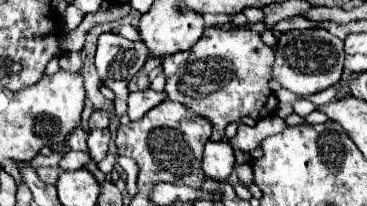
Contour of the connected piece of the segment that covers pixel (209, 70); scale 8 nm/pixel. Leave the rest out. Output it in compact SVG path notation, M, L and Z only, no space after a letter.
M248 26L224 30L204 28L202 38L192 50L172 54L162 60L166 74L166 94L170 100L180 102L190 112L212 122L212 140L224 138L224 128L242 118L266 118L276 114L278 100L270 90L270 66L274 62L274 50L262 42L256 30Z

